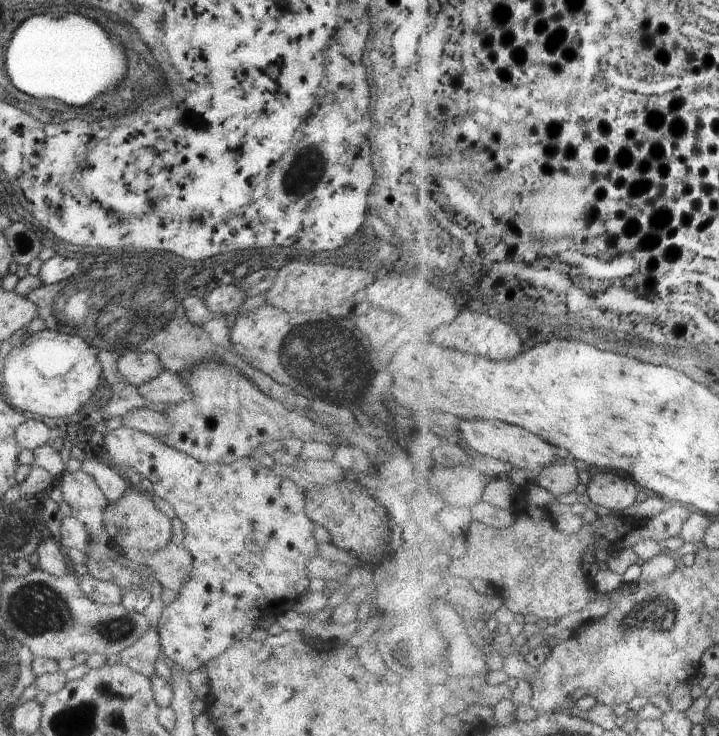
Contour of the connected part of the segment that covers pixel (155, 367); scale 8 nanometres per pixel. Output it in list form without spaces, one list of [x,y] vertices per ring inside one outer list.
[[[123,351],[118,360],[118,372],[128,385],[139,387],[158,378],[164,372],[164,366],[160,362],[160,356],[154,352]]]

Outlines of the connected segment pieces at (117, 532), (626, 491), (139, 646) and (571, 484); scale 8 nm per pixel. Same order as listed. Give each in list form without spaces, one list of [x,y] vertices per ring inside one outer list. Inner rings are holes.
[[[130,486],[122,498],[108,504],[104,510],[104,526],[108,538],[123,549],[142,549],[158,552],[166,548],[172,536],[171,519],[154,504],[154,496],[147,494],[140,487]]]
[[[600,472],[588,484],[588,494],[594,505],[599,504],[612,512],[624,511],[635,505],[638,500],[638,486],[612,472]]]
[[[150,624],[146,634],[142,634],[132,646],[122,650],[120,663],[150,679],[155,674],[156,659],[162,652],[160,641],[158,626]]]
[[[556,463],[549,466],[537,477],[538,484],[546,488],[553,495],[570,494],[580,486],[580,472],[574,464]]]

